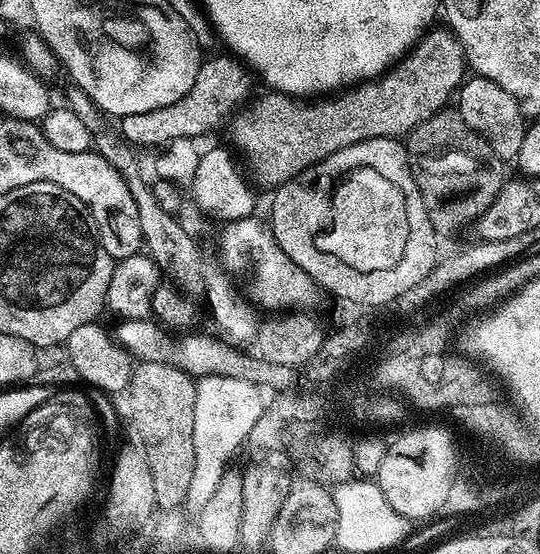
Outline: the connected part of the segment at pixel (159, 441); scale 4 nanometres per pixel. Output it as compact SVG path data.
M143 362L135 365L130 383L134 386L134 417L129 425L138 426L145 438L158 509L162 512L175 511L185 498L188 479L195 464L192 444L197 394L195 379L178 364Z

